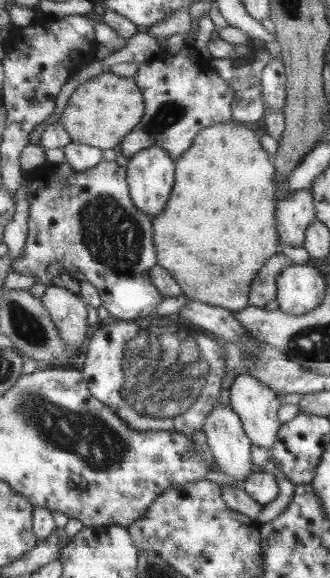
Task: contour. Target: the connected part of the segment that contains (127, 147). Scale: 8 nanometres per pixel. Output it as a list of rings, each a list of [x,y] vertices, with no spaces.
[[[186,45],[184,50],[175,54],[167,49],[162,50],[157,58],[139,65],[134,77],[145,96],[145,115],[141,123],[122,141],[121,146],[114,149],[115,152],[120,152],[128,159],[140,150],[144,150],[142,145],[146,144],[149,147],[160,145],[168,149],[177,161],[183,152],[193,147],[195,138],[201,130],[216,124],[236,121],[233,115],[234,88],[217,73],[211,62],[208,62],[202,56],[202,52],[196,50],[194,46]]]

